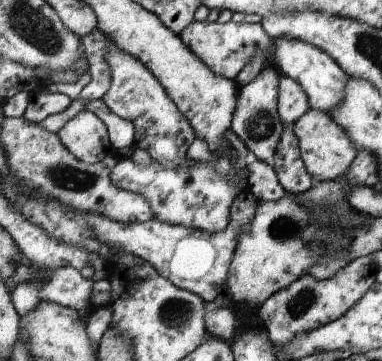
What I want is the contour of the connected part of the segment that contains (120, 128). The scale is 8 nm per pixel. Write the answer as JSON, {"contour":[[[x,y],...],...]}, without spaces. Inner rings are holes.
{"contour":[[[89,101],[85,109],[97,115],[106,124],[109,140],[113,147],[122,149],[122,147],[134,146],[136,135],[134,124],[116,115],[105,101]]]}

